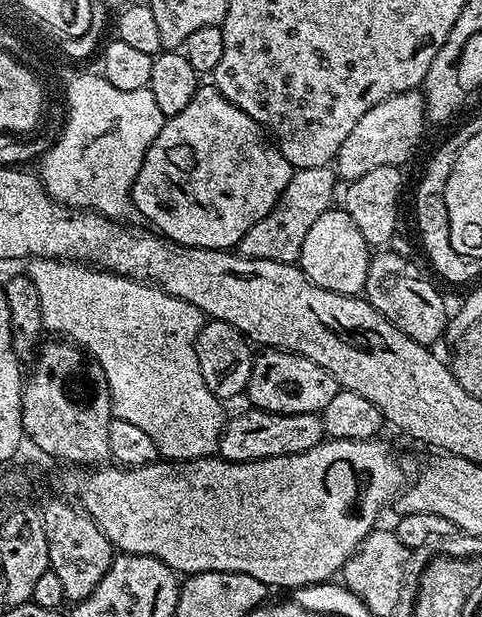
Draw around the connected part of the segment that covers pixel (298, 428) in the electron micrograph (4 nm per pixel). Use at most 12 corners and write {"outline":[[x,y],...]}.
{"outline":[[316,413],[230,416],[219,453],[262,461],[326,440]]}

